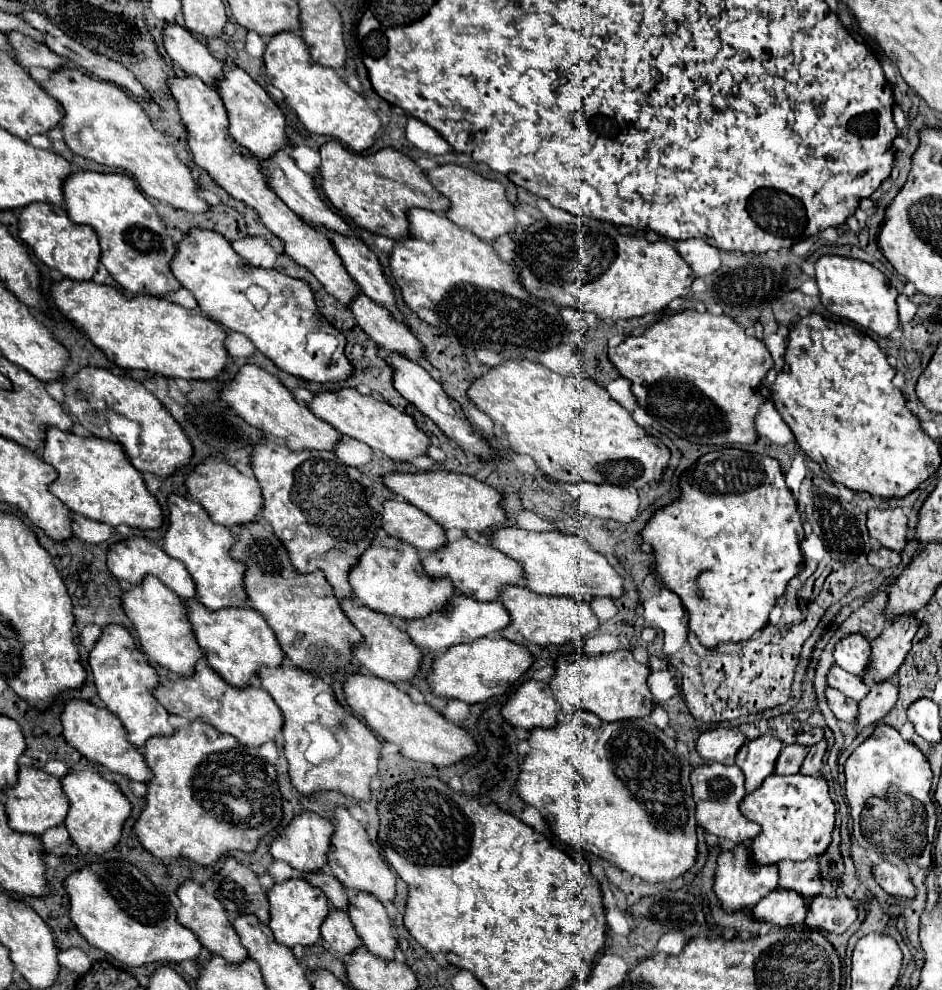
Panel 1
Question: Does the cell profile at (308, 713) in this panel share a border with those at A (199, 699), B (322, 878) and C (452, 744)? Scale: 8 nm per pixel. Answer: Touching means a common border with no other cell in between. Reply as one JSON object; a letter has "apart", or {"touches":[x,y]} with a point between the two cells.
{"A":{"touches":[277,705]},"B":"apart","C":{"touches":[360,719]}}

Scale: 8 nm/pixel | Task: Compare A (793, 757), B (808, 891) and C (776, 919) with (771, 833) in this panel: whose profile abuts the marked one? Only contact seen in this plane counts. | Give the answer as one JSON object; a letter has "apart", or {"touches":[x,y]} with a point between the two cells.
{"A":{"touches":[786,775]},"B":{"touches":[797,861]},"C":"apart"}

